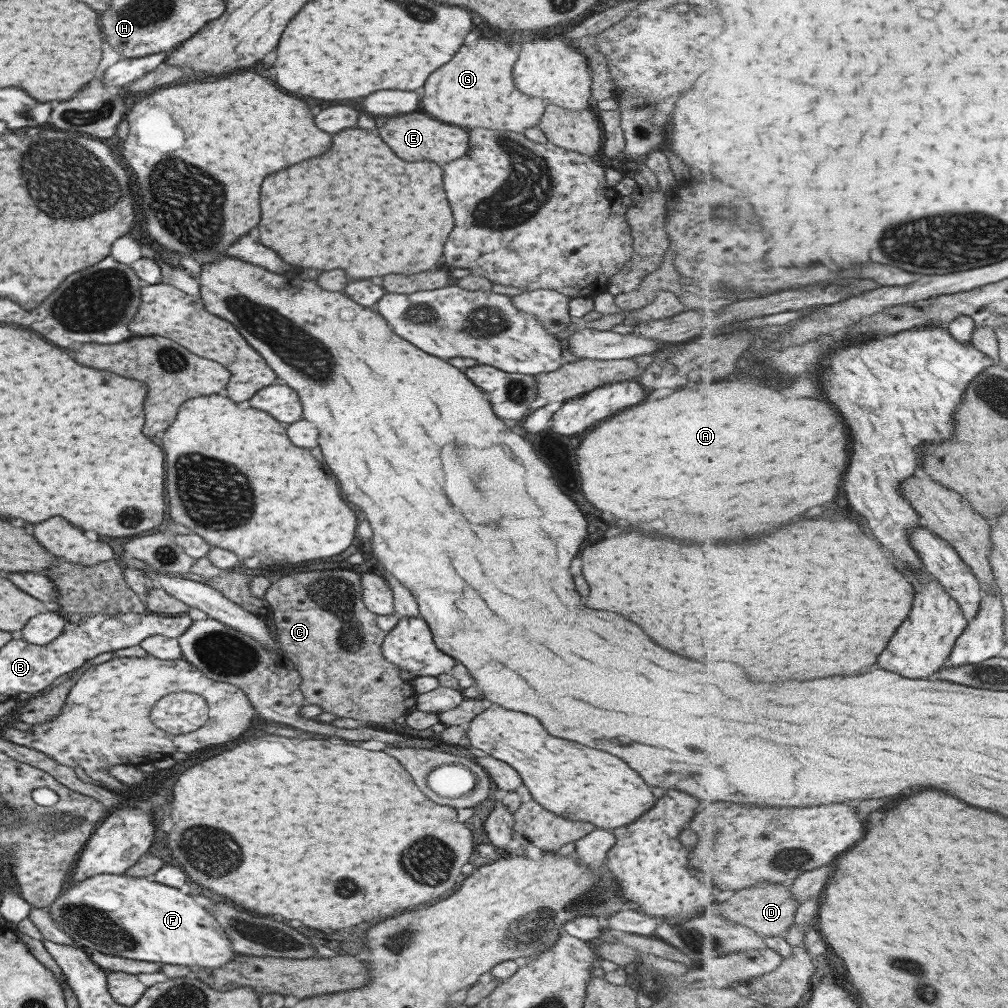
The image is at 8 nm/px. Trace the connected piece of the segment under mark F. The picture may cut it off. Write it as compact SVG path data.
M96 874L63 890L44 910L78 946L109 956L190 968L223 967L235 956L216 918L179 889L147 877Z

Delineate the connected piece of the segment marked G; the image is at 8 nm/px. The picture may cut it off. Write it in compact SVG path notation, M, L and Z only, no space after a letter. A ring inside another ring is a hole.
M481 38L475 48L461 46L459 52L431 72L423 84L425 92L419 102L419 110L439 122L459 126L465 130L489 128L523 133L526 128L536 126L544 111L545 102L532 96L523 96L513 88L511 64L517 54L503 42Z

